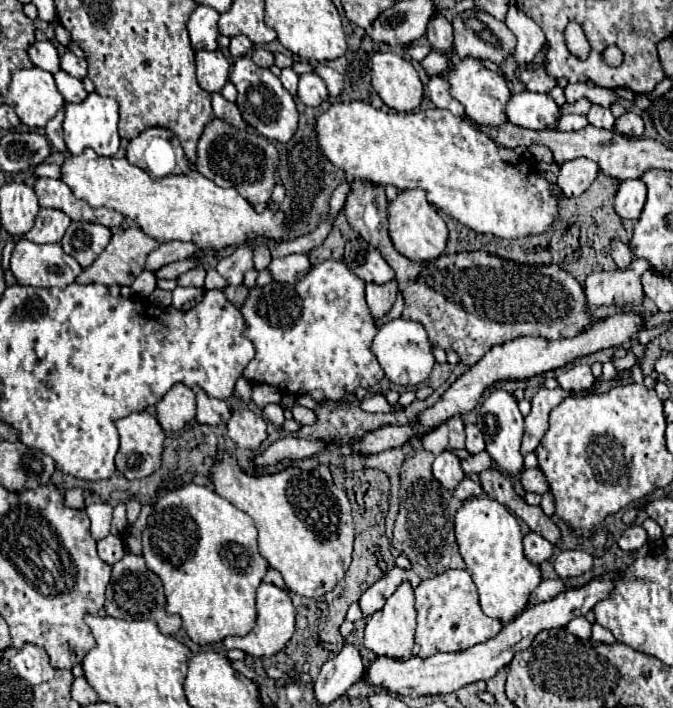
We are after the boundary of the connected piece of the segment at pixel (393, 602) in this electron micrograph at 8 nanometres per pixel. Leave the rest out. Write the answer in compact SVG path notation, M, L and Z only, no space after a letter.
M403 581L395 589L395 593L385 601L385 605L369 617L365 627L365 647L375 651L377 655L407 659L411 657L413 633L415 633L415 595L411 583Z

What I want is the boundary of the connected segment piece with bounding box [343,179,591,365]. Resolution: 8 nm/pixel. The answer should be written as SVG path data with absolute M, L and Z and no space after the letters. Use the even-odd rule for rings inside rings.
M351 181L343 213L349 225L357 229L365 241L373 243L395 271L405 299L403 317L421 323L431 343L445 351L457 351L465 365L475 365L493 345L501 345L521 335L561 339L573 337L589 327L591 315L585 309L581 287L557 265L529 267L505 263L483 251L443 255L427 265L411 261L395 251L387 235L385 189L371 181ZM423 275L427 275L427 279L421 279Z

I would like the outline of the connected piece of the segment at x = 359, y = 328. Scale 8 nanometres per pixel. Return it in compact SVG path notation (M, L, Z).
M323 261L313 265L309 273L295 283L269 283L263 289L251 289L249 299L241 307L249 329L245 335L255 345L255 359L245 367L243 377L249 383L267 383L281 393L291 395L311 395L315 401L325 397L339 401L343 393L353 393L355 387L373 387L383 379L381 365L371 351L371 341L377 333L375 321L369 315L365 303L365 283L357 279L343 261Z

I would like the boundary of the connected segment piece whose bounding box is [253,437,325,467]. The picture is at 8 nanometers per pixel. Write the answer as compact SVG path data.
M285 437L275 441L265 453L257 455L253 459L255 465L273 465L279 463L281 459L305 459L311 457L315 453L319 453L325 447L323 441L315 441L315 439L295 439L295 437Z

